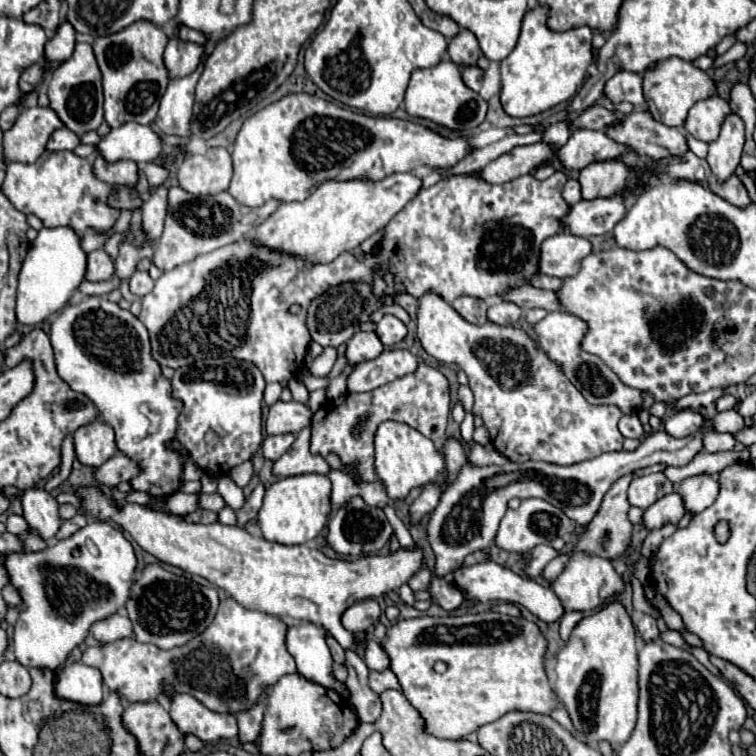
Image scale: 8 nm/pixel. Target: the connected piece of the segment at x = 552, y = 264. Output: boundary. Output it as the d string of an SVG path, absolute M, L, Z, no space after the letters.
M557 232L555 236L543 240L539 252L539 272L547 276L567 278L579 272L581 260L591 252L591 242L587 238L569 236L567 232Z

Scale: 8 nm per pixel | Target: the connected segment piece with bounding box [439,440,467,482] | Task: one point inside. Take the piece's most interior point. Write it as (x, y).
(454, 453)

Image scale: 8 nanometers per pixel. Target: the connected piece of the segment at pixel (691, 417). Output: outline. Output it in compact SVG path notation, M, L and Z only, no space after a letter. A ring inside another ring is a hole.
M679 410L677 414L671 414L663 420L663 428L673 438L683 438L683 436L689 436L689 432L697 432L697 428L701 428L703 422L705 418L697 412Z

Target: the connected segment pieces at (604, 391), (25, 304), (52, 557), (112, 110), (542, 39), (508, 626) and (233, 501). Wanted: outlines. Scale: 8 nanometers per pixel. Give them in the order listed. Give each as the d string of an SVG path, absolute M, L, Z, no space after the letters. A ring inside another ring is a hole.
M549 312L541 322L537 322L533 326L533 330L537 334L539 348L567 376L567 380L583 394L583 398L589 404L593 404L593 406L613 404L623 414L633 414L641 408L641 396L643 396L641 392L637 392L633 388L625 388L625 384L621 384L621 380L609 368L605 368L601 358L587 354L579 348L581 336L585 334L585 322L583 320L577 320L577 316L569 316L567 312Z
M41 228L39 236L31 244L17 288L17 322L19 324L39 324L51 314L59 312L71 294L79 288L85 278L85 252L81 250L81 240L71 228Z
M89 522L81 532L53 542L45 550L7 554L3 566L23 602L13 636L17 662L25 668L57 670L71 650L85 642L95 622L125 608L135 582L137 558L121 530L109 522Z
M139 20L113 36L97 38L93 42L97 64L103 74L105 120L111 128L131 120L139 124L149 124L155 120L159 100L169 84L169 70L163 62L163 50L167 42L169 38L163 28L151 24L149 20Z
M537 6L529 10L523 18L517 46L501 60L501 104L509 116L535 116L571 100L583 84L587 66L593 60L591 28L581 26L569 32L551 32L545 28L545 20L547 8Z
M489 610L481 614L463 614L447 618L399 618L387 628L387 636L381 642L381 648L389 656L389 668L397 676L405 698L423 718L423 730L435 738L459 740L465 738L469 732L475 732L481 724L495 722L511 710L549 714L557 706L557 700L553 698L553 690L543 668L547 640L543 638L535 622L529 622L521 616L513 618ZM439 660L447 664L447 670L443 674L437 674L433 670L435 662Z
M225 476L225 478L221 478L221 480L219 480L219 488L217 488L217 492L225 498L227 506L231 506L233 510L241 510L243 502L245 502L243 492L241 492L241 488L239 488L239 486L235 486L235 484L231 482L231 478L229 478L229 476Z

